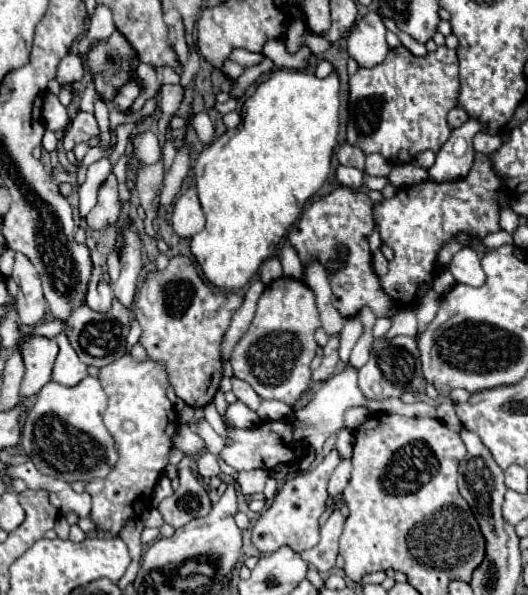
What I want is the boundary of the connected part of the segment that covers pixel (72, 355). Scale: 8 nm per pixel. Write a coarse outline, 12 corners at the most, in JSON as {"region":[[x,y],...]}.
{"region":[[57,335],[59,355],[53,381],[73,387],[87,377],[65,335]]}

